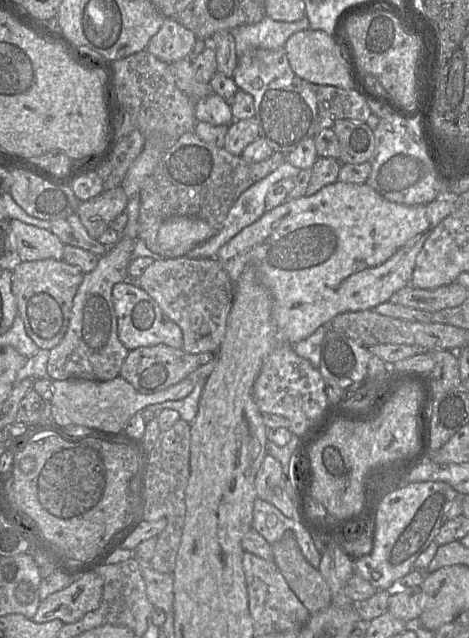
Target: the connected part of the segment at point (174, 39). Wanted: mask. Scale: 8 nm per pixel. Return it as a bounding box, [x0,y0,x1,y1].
[146,18,196,63]

